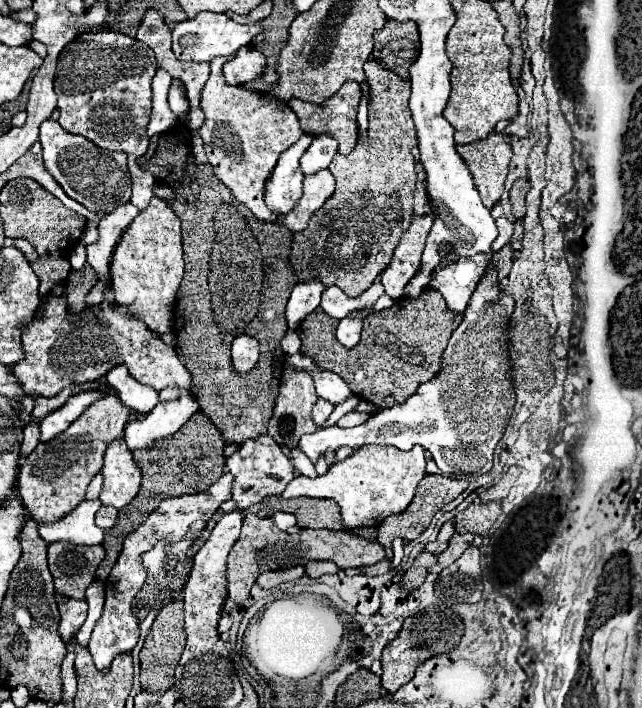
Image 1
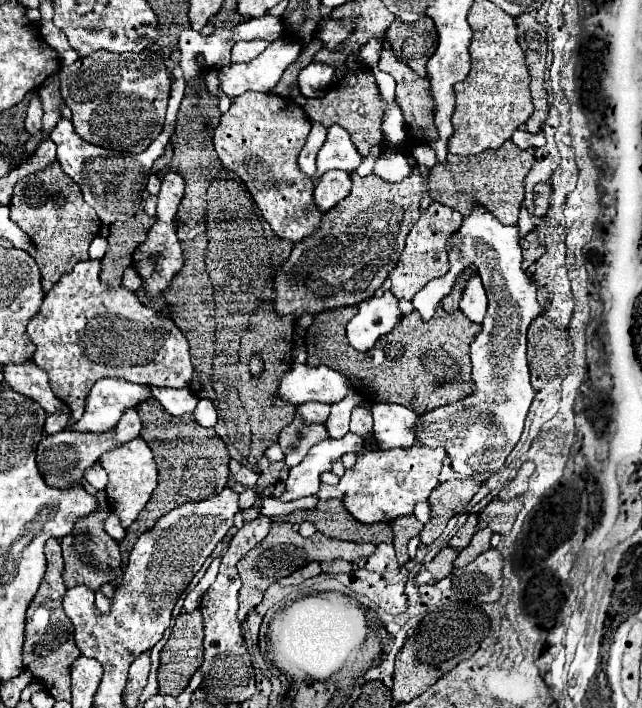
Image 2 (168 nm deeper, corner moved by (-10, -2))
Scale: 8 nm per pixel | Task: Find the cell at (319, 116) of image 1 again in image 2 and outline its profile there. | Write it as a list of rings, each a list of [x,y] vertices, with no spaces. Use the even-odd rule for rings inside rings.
[[[370,70],[356,74],[356,82],[342,84],[342,86],[330,90],[330,94],[326,94],[324,98],[308,100],[306,114],[312,122],[320,122],[326,128],[330,128],[332,124],[338,124],[344,130],[348,130],[356,150],[360,150],[362,156],[368,156],[372,146],[380,146],[380,148],[386,146],[386,140],[384,140],[384,134],[382,134],[382,114],[384,114],[382,96],[378,92],[376,78]]]

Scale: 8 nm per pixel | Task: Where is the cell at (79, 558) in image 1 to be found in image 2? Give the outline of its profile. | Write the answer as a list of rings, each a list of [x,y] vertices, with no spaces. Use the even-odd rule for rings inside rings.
[[[98,506],[98,512],[80,518],[74,524],[74,530],[62,538],[62,554],[64,554],[64,584],[68,588],[84,584],[92,590],[98,590],[102,584],[116,580],[122,574],[122,558],[120,548],[114,538],[110,538],[104,530],[106,514],[110,514],[110,508]]]

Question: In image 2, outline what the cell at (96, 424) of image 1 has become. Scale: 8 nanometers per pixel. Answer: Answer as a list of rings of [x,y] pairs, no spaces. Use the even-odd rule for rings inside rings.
[[[126,410],[122,420],[116,424],[114,430],[110,432],[102,432],[102,434],[94,434],[94,432],[74,432],[74,430],[62,430],[58,434],[50,434],[50,438],[42,438],[36,450],[36,460],[38,460],[38,468],[44,476],[44,480],[50,486],[56,488],[64,488],[68,484],[82,483],[84,470],[90,468],[104,452],[126,444],[128,440],[134,440],[140,434],[140,416],[136,414],[136,410]]]

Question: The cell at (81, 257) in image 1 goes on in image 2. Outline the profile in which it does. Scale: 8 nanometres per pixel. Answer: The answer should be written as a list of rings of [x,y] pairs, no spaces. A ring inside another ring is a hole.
[[[96,236],[96,238],[92,240],[92,244],[90,244],[90,258],[94,258],[94,260],[102,260],[106,248],[108,248],[106,238],[104,238],[104,236]]]

